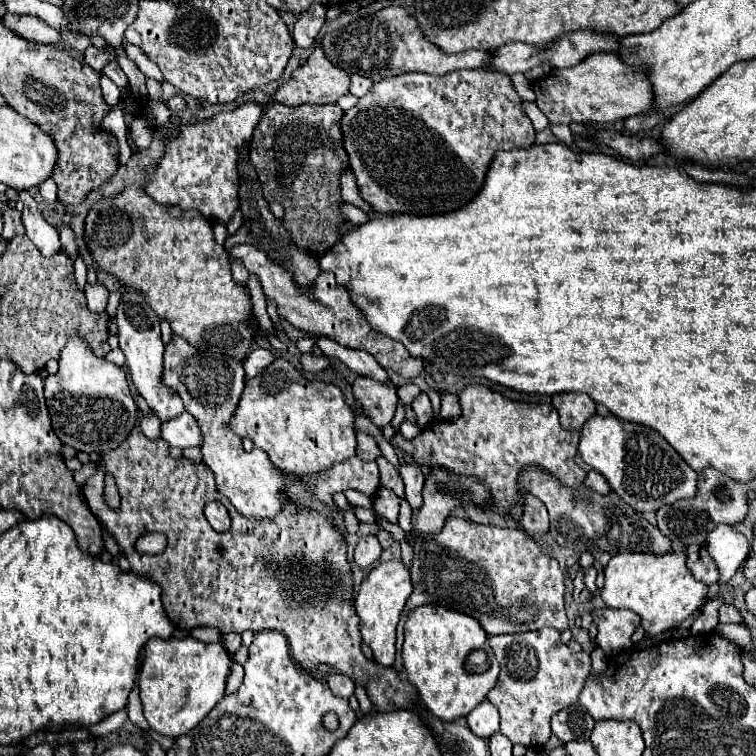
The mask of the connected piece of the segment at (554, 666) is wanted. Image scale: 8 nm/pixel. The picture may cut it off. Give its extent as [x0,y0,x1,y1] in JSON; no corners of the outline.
[488,628,590,748]

